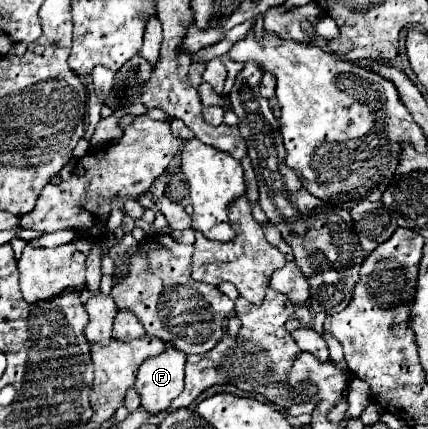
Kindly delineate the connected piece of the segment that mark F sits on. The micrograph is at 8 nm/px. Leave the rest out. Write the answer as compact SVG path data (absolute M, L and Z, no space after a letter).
M165 342L165 352L147 358L137 372L135 388L141 394L141 404L151 412L169 408L171 400L183 390L185 352Z

